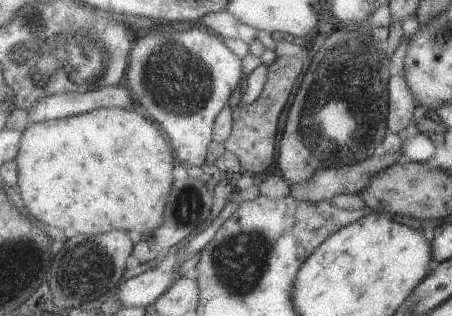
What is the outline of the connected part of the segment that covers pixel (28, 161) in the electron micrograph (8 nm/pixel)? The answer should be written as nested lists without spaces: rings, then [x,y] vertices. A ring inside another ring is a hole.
[[[100,108],[57,120],[32,121],[23,133],[17,157],[20,197],[26,209],[48,227],[76,227],[86,236],[106,235],[116,230],[138,231],[142,235],[159,228],[174,189],[174,167],[179,164],[176,149],[163,129],[141,111]]]

